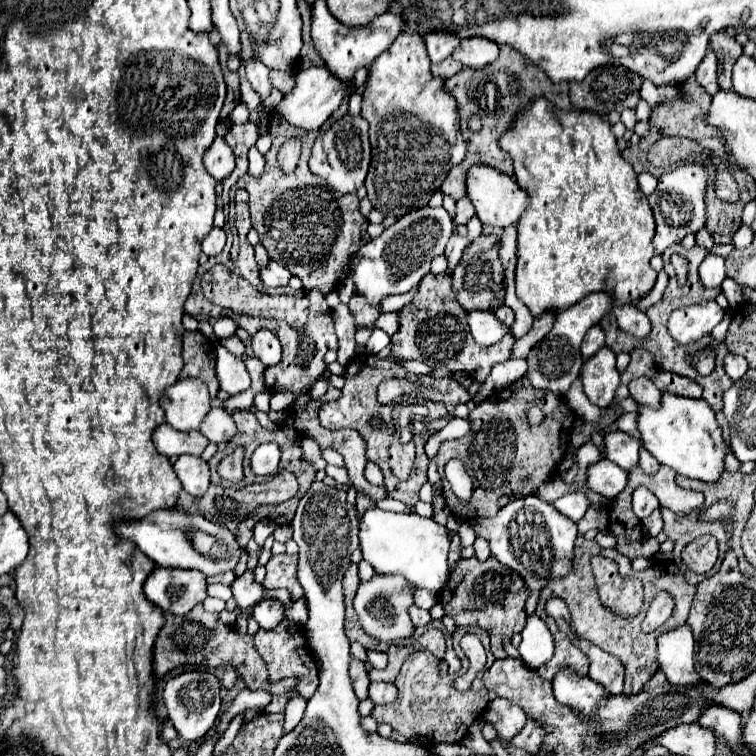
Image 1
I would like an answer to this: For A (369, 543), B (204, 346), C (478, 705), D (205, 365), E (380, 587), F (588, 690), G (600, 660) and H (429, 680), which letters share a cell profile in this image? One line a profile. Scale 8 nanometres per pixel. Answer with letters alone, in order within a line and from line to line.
A
B D
C H
E
F
G

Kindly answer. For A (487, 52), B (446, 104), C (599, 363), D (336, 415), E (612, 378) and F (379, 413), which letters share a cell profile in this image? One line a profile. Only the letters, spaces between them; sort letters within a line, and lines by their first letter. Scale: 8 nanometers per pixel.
A
B
C E
D F

